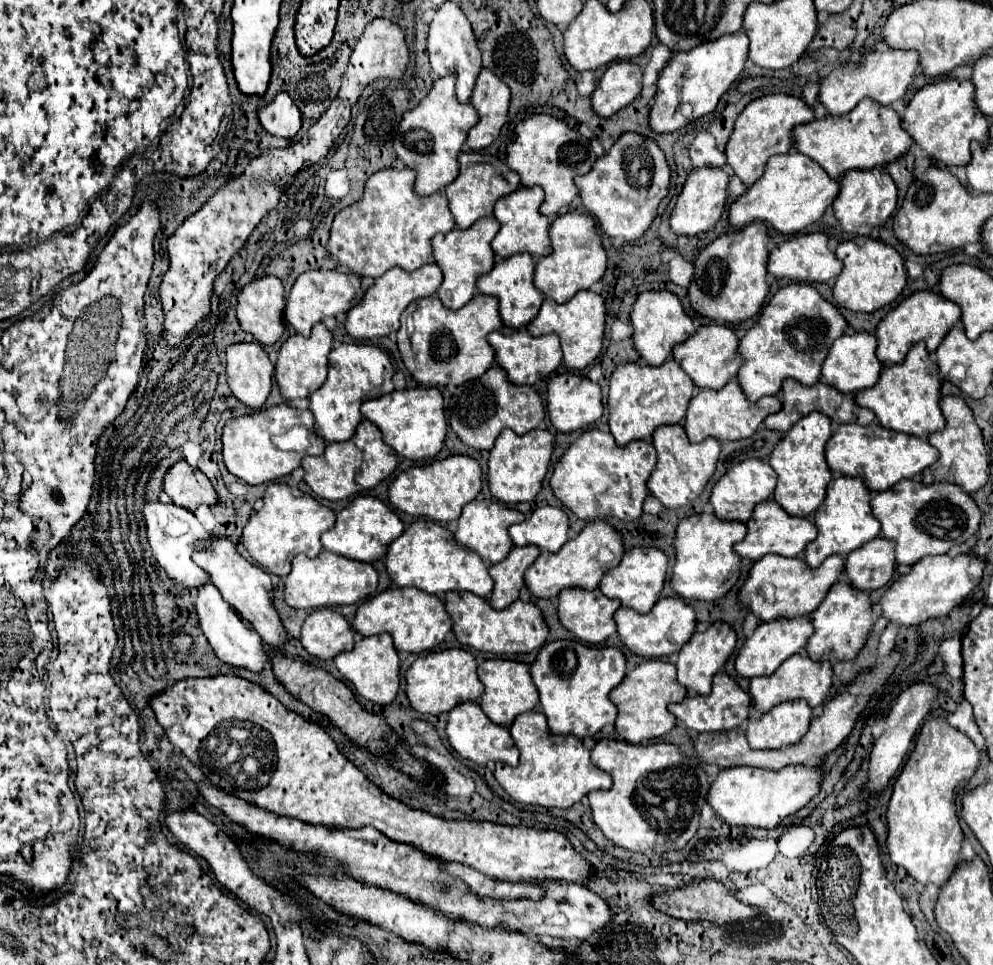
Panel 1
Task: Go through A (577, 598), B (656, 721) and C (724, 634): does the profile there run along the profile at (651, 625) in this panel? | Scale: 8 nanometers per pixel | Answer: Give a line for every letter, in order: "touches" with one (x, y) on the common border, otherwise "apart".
A: touches (614, 619)
B: touches (655, 658)
C: touches (686, 642)

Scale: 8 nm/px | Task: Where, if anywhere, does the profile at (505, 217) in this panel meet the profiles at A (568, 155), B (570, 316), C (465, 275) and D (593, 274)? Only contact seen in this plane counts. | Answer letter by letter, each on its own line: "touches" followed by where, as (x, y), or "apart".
A: touches (542, 200)
B: apart
C: touches (495, 235)
D: touches (550, 243)

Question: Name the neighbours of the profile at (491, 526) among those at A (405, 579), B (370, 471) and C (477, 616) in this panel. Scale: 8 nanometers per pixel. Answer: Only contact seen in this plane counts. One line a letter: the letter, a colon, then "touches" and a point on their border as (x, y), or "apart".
A: touches (470, 549)
B: apart
C: apart

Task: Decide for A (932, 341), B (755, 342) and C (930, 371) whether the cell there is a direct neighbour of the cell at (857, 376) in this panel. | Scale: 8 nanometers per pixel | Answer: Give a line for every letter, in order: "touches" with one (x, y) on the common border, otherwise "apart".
A: touches (876, 349)
B: touches (827, 354)
C: touches (871, 385)

